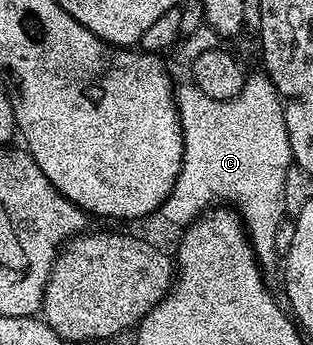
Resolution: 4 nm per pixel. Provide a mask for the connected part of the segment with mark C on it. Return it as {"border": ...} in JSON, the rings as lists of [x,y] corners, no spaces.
{"border":[[[265,73],[253,75],[247,74],[246,84],[240,89],[240,93],[235,99],[210,99],[201,89],[193,85],[187,87],[179,86],[176,91],[176,102],[178,105],[178,120],[182,126],[182,171],[178,175],[176,185],[172,189],[172,193],[162,202],[160,215],[163,215],[172,226],[177,229],[185,229],[199,219],[203,213],[217,208],[219,205],[232,205],[233,210],[242,216],[242,225],[246,228],[246,234],[250,237],[250,243],[254,247],[254,253],[258,257],[258,262],[263,268],[269,269],[274,262],[279,262],[279,252],[274,250],[276,245],[276,233],[282,228],[286,215],[286,178],[290,175],[290,167],[292,171],[292,149],[288,141],[288,125],[286,124],[286,109],[282,101],[282,96],[278,90],[274,88],[274,82],[270,76]]]}

